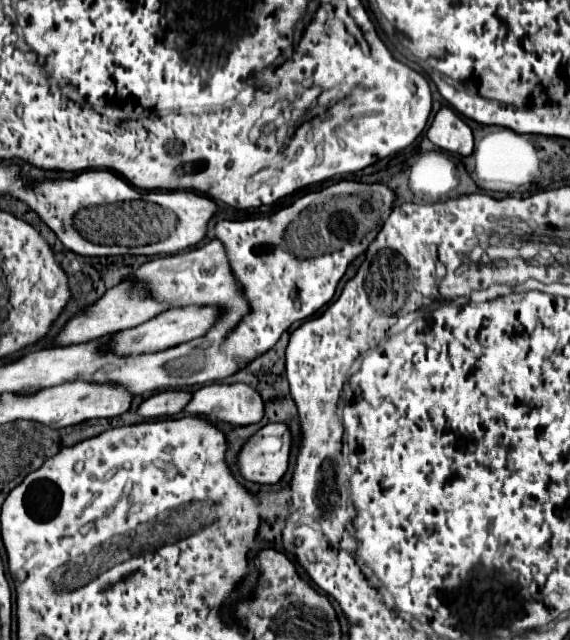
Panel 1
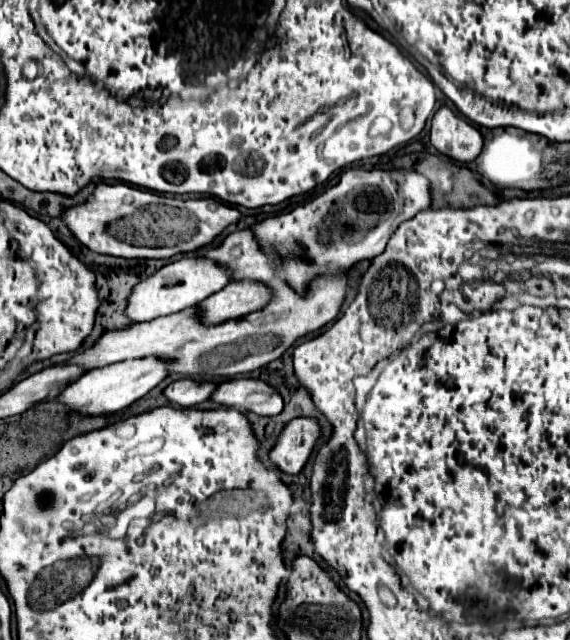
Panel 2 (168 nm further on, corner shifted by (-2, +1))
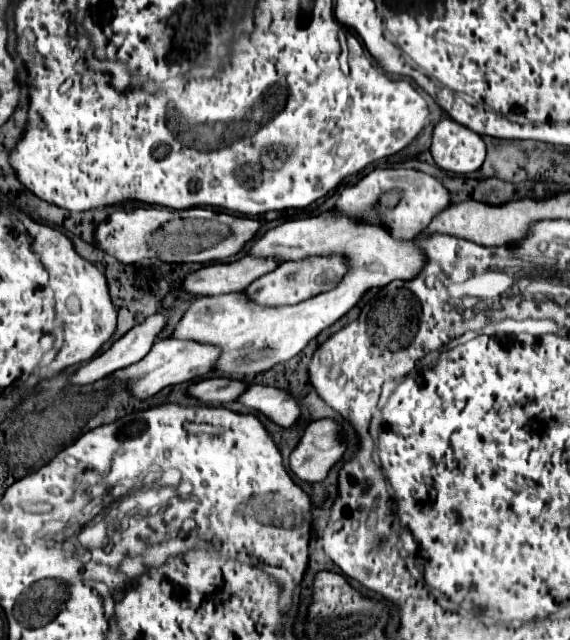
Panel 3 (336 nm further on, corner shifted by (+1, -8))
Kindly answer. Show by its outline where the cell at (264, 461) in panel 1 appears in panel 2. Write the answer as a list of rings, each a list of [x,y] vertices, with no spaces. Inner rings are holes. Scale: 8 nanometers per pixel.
[[[317,418],[291,420],[271,450],[273,464],[287,474],[299,474],[311,458],[319,436],[321,426]]]

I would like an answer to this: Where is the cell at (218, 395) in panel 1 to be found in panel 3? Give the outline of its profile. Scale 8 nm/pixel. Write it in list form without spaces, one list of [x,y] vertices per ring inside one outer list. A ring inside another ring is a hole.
[[[248,385],[238,401],[248,409],[260,411],[280,427],[290,427],[298,419],[298,405],[294,405],[294,397],[286,397],[286,393],[276,387]]]

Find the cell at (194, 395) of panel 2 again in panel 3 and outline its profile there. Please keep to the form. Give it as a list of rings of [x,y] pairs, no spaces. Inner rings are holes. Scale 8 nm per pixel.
[[[212,377],[212,379],[202,379],[198,383],[190,383],[190,387],[186,389],[186,395],[202,403],[224,405],[224,403],[236,401],[242,389],[246,389],[244,381],[236,381],[228,377]]]

